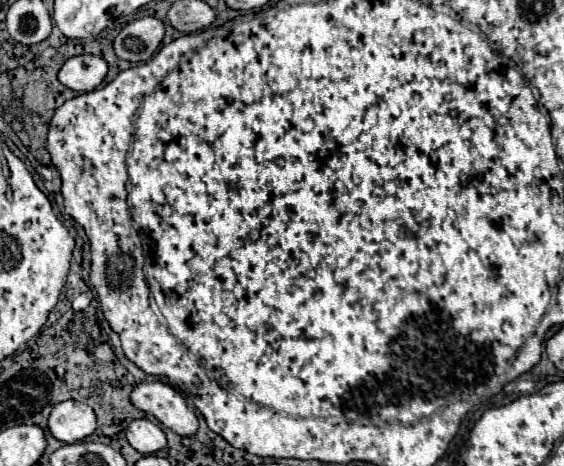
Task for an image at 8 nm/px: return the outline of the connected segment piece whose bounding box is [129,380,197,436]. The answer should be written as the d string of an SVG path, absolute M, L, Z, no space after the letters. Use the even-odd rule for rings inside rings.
M141 382L131 390L131 404L145 414L155 416L163 426L181 436L197 432L197 416L185 398L165 382Z

